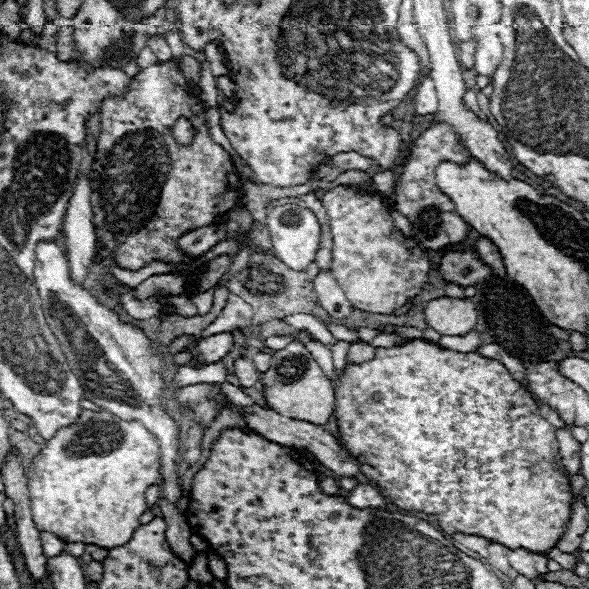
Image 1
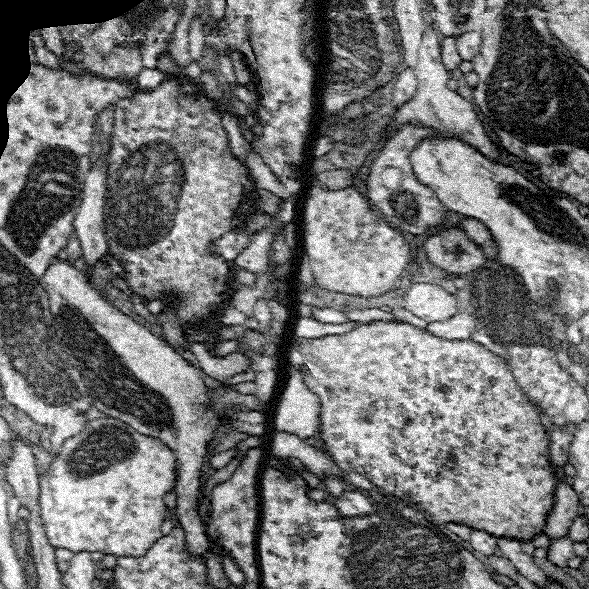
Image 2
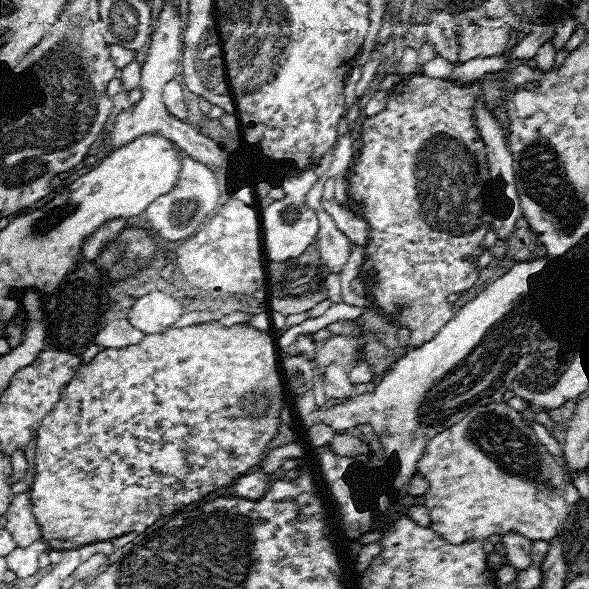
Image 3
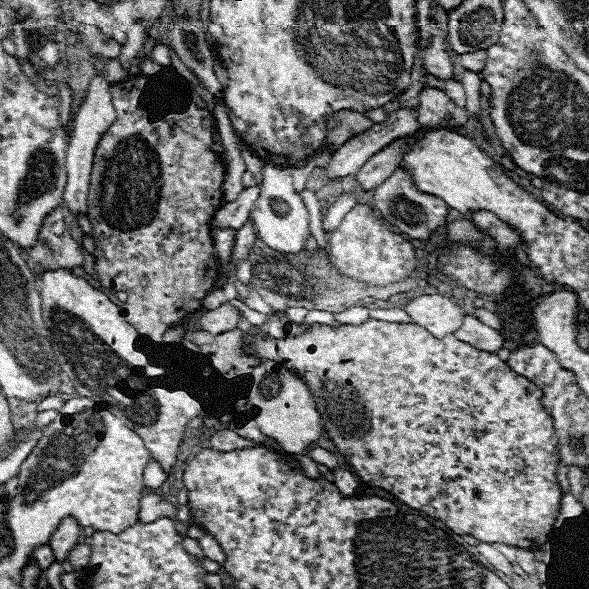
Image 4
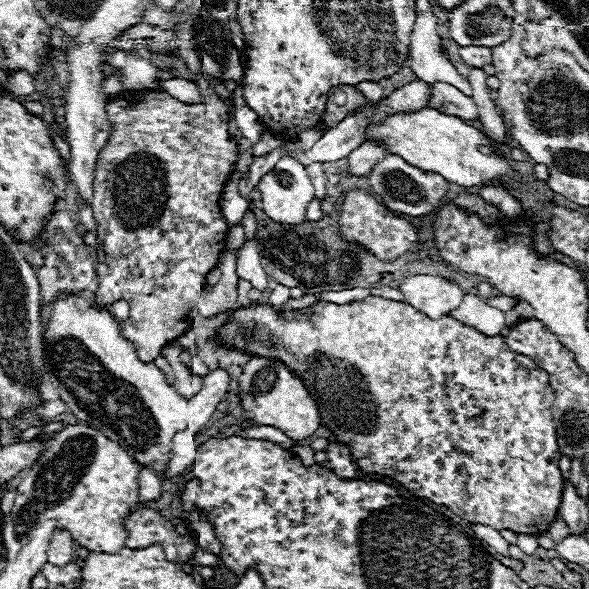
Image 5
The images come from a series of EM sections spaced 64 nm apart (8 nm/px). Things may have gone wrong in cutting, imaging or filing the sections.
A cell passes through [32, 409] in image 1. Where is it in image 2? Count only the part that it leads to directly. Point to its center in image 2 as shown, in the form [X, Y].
[2, 300]

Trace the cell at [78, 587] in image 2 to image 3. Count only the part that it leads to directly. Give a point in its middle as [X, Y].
[517, 549]

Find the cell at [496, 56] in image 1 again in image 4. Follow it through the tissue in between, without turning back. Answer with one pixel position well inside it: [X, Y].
[476, 61]

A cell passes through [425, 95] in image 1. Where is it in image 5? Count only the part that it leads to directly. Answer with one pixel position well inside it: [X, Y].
[448, 100]

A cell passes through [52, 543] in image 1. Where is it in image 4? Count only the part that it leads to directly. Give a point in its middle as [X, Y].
[44, 556]

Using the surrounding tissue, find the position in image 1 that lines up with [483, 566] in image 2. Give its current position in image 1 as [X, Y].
[496, 578]

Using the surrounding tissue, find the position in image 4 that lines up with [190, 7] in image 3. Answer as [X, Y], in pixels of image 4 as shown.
[408, 9]

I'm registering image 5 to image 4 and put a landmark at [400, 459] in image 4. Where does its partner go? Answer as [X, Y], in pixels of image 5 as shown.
[402, 445]

